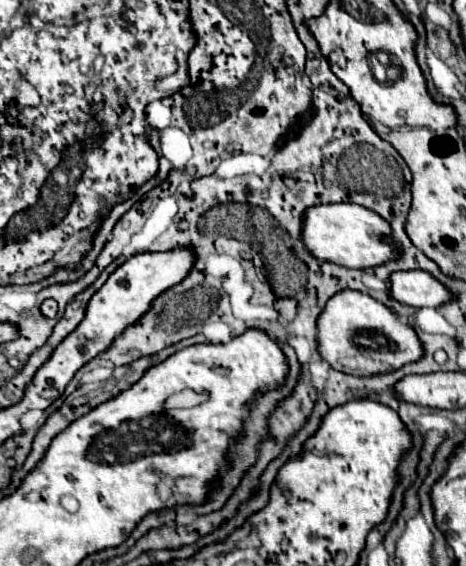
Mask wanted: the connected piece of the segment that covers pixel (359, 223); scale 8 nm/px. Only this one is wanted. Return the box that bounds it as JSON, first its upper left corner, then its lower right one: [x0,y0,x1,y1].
[302,204,396,268]

